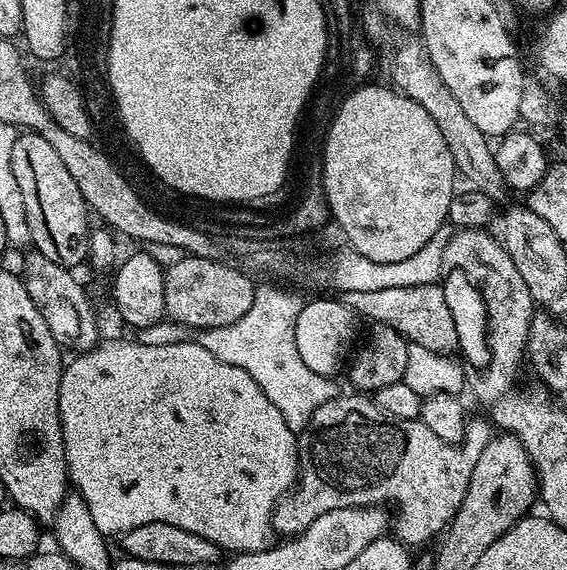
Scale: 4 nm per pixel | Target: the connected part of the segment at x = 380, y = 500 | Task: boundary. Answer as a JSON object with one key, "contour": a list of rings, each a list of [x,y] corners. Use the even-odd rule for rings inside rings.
{"contour":[[[330,396],[329,401],[311,415],[307,427],[300,430],[295,488],[277,504],[277,510],[273,513],[274,530],[282,538],[288,539],[311,527],[319,515],[327,515],[329,511],[360,505],[394,505],[397,514],[392,514],[391,529],[402,545],[423,545],[431,537],[444,534],[463,503],[463,495],[467,495],[467,483],[471,483],[471,471],[475,471],[475,463],[479,463],[479,455],[483,455],[491,440],[490,422],[470,420],[465,426],[465,437],[461,443],[452,445],[443,443],[443,439],[434,435],[431,427],[419,419],[395,419],[384,413],[368,396],[353,396],[357,397]]]}

